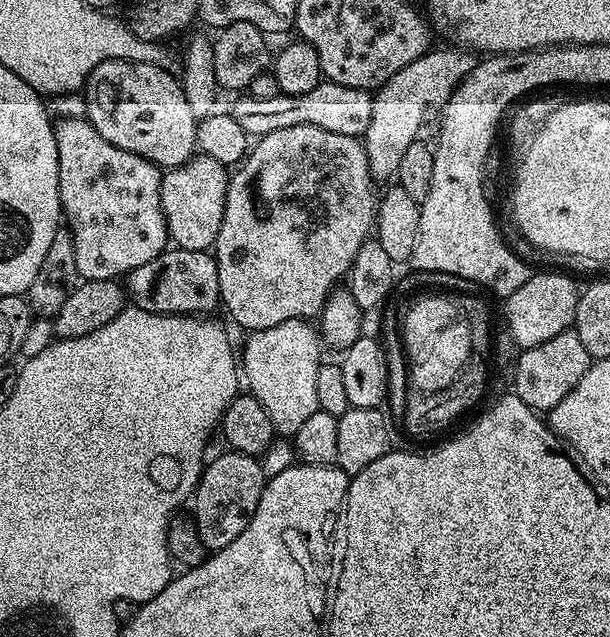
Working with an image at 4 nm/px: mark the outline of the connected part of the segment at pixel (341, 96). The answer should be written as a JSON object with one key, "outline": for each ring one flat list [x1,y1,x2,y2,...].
{"outline":[[322,81,310,93,301,95,275,95,274,97,254,97,245,94,230,107,235,118,249,137,259,137,274,133,274,129,290,129,290,125,314,125,330,133,342,133,346,137,360,139,370,129,373,96,363,87,347,87]]}

